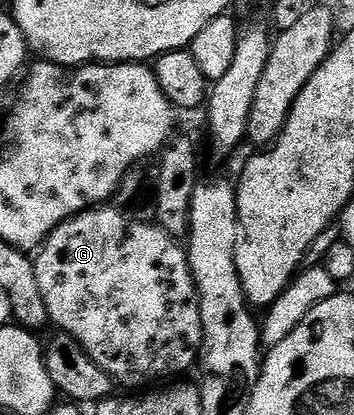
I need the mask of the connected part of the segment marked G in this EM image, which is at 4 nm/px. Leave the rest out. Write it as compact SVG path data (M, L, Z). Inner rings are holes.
M100 205L83 211L73 219L66 219L44 241L34 256L35 272L37 273L37 286L41 288L41 297L45 300L45 309L49 309L49 320L56 323L58 330L65 335L71 335L83 346L83 352L87 354L109 377L114 379L120 388L122 387L147 387L171 381L174 375L187 371L191 366L196 366L203 349L203 326L201 325L201 309L199 308L199 294L195 288L195 282L191 276L191 266L187 260L187 252L184 244L176 236L168 233L165 228L154 222L139 223L130 215L124 213L118 206Z

